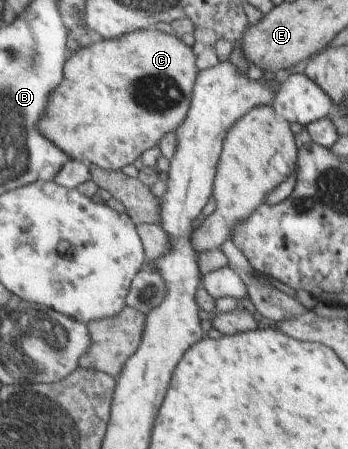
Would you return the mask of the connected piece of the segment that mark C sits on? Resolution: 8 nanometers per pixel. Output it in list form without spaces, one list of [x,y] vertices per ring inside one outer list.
[[[153,28],[135,30],[114,40],[101,38],[100,42],[80,48],[68,57],[67,68],[63,69],[64,80],[48,98],[48,110],[36,128],[73,161],[96,164],[104,170],[121,169],[133,164],[146,150],[158,145],[164,135],[174,133],[184,122],[198,71],[192,47],[174,34]]]

